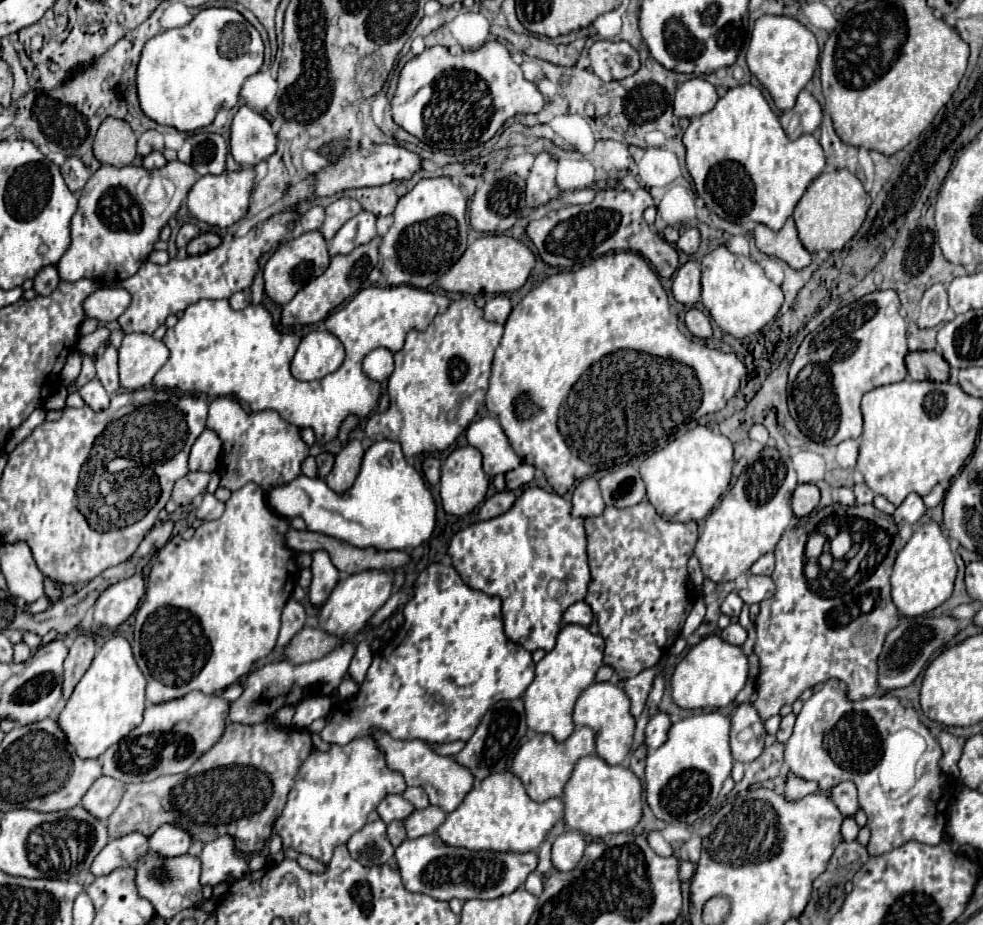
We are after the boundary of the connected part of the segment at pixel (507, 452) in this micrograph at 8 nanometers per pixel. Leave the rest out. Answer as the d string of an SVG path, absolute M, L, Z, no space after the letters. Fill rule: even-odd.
M486 416L482 420L472 422L466 430L466 440L470 446L482 452L484 472L488 476L506 474L522 464L522 460L510 448L508 438L494 416Z

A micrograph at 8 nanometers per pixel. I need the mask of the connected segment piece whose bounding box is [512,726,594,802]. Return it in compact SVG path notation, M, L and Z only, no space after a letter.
M586 726L576 728L566 742L556 742L550 734L536 734L526 744L522 744L522 748L516 752L512 762L512 772L522 780L532 800L546 802L550 798L562 796L564 786L570 780L576 762L592 752L594 752L594 732Z

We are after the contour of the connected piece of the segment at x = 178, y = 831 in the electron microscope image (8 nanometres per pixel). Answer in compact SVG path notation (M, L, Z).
M164 824L150 836L150 850L162 858L174 858L188 852L190 834L178 826Z

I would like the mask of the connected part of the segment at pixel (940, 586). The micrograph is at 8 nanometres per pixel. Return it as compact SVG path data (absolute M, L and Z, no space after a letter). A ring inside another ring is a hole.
M928 522L916 528L908 544L900 550L894 570L890 576L892 584L892 600L902 616L920 616L934 608L938 608L946 598L950 598L954 590L956 578L956 562L950 550L948 540L944 538L940 526L936 522Z

